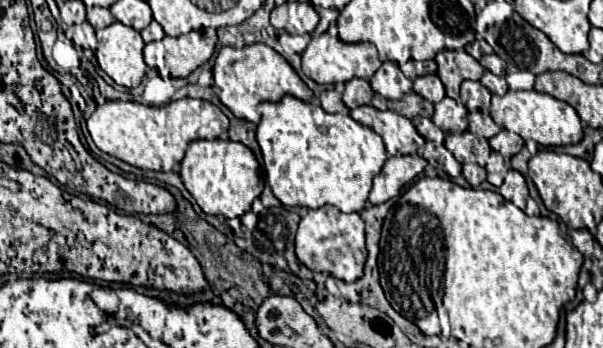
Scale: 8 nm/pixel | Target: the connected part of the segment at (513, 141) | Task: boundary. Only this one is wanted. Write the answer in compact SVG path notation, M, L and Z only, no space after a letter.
M500 130L494 138L490 138L490 146L492 146L492 150L500 152L506 160L510 160L514 154L518 154L522 150L524 140L510 130Z

